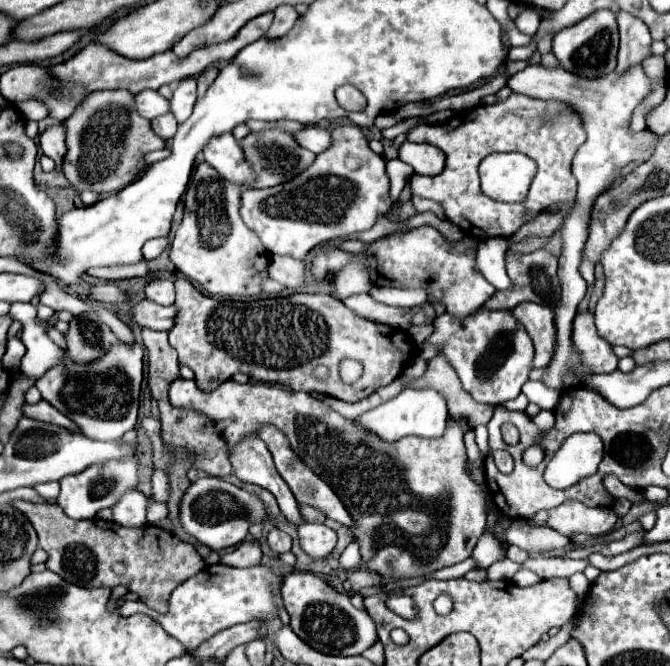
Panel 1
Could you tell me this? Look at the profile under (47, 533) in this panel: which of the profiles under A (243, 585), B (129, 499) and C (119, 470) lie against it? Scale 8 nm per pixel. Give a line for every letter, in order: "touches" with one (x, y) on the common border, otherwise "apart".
A: touches (170, 595)
B: touches (125, 526)
C: touches (70, 516)

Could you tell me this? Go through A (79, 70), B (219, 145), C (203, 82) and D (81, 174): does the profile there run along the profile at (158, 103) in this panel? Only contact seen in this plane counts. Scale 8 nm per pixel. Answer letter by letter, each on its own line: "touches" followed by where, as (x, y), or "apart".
A: touches (144, 89)
B: apart
C: apart
D: touches (138, 111)

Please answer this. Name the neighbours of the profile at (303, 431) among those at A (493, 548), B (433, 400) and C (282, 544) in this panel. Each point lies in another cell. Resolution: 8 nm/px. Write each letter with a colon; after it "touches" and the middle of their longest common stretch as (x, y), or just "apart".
A: touches (477, 542)
B: touches (397, 440)
C: apart

